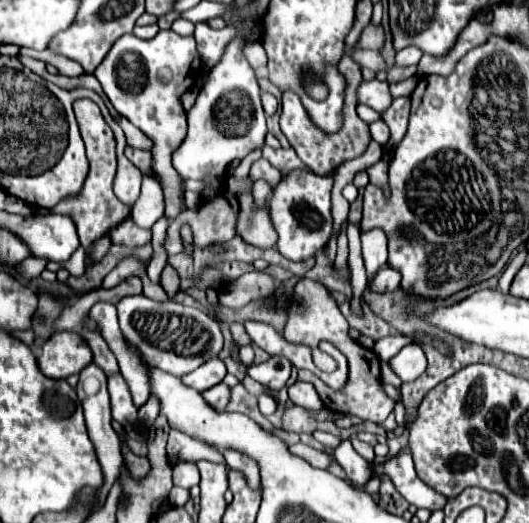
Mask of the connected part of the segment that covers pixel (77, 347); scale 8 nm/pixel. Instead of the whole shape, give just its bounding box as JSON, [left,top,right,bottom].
[37,331,91,379]

